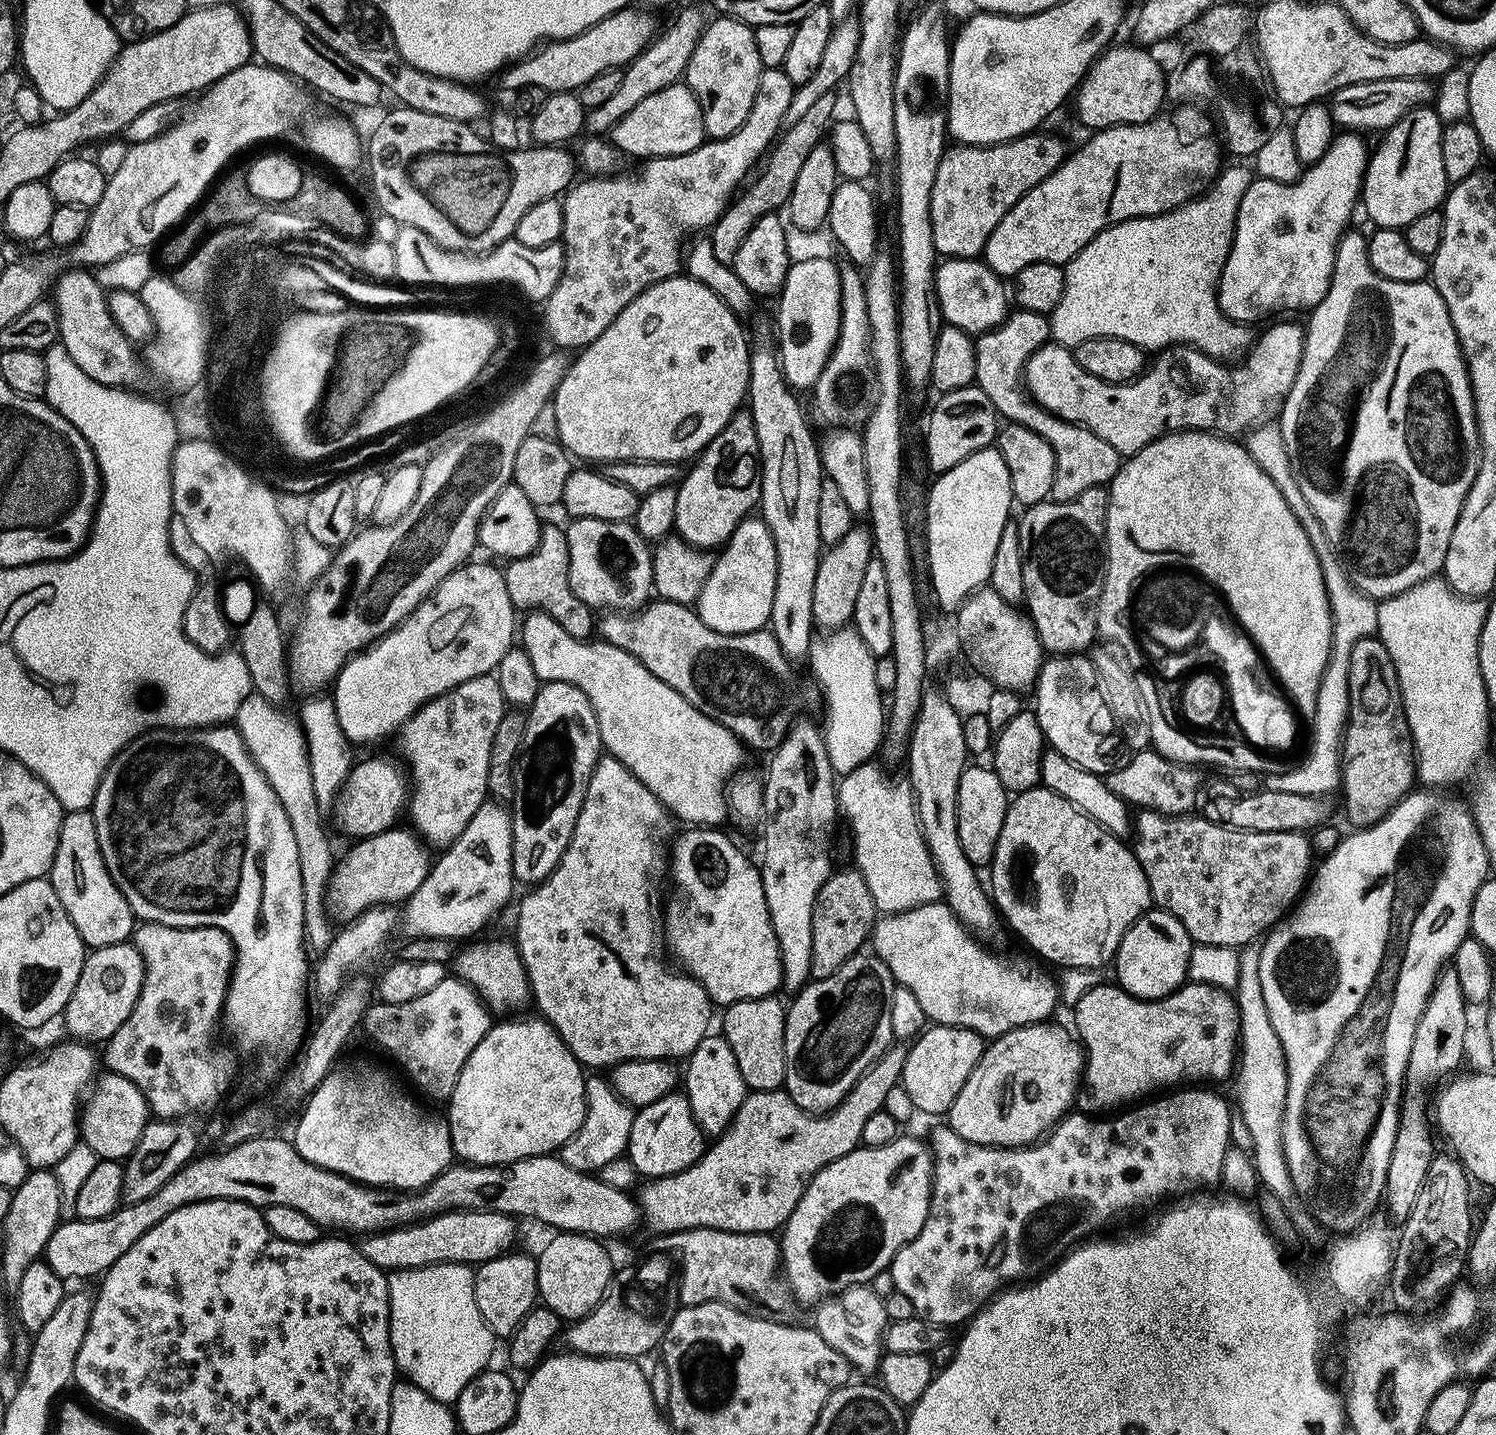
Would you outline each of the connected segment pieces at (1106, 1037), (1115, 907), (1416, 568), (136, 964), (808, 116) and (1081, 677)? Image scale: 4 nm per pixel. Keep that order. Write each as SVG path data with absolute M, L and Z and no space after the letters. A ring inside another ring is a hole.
M1101 982L1098 986L1094 986L1090 990L1086 990L1086 994L1082 994L1082 998L1078 998L1078 1002L1071 1009L1072 1020L1076 1023L1076 1028L1074 1027L1075 1035L1078 1037L1079 1043L1082 1045L1086 1053L1086 1059L1084 1061L1084 1075L1082 1077L1080 1091L1075 1102L1075 1107L1079 1109L1079 1111L1085 1114L1104 1114L1109 1110L1119 1109L1121 1106L1127 1105L1129 1102L1139 1101L1141 1098L1147 1097L1149 1094L1159 1093L1161 1090L1172 1090L1177 1086L1187 1085L1189 1082L1224 1080L1228 1075L1233 1075L1234 1069L1238 1064L1240 1012L1237 1008L1235 999L1233 999L1225 989L1216 988L1213 984L1185 982L1181 984L1176 991L1171 992L1169 996L1164 996L1160 1000L1139 1000L1137 996L1132 996L1125 988L1120 987L1119 983L1111 983L1112 984Z
M1037 786L1035 788L1031 788L1030 790L1026 790L1025 792L1021 792L1019 794L1013 795L1011 797L1010 803L1008 805L1008 809L1006 810L1006 822L1002 822L1002 834L998 838L998 846L996 847L996 853L994 854L994 858L992 859L990 865L990 873L992 872L992 888L990 884L990 895L995 903L997 913L1001 917L1004 916L1008 919L1008 924L1013 928L1014 931L1017 932L1018 935L1021 936L1022 939L1025 940L1026 943L1029 944L1030 947L1033 948L1034 951L1037 952L1038 955L1041 956L1044 960L1049 960L1052 964L1060 964L1059 967L1061 969L1066 968L1095 968L1097 970L1103 969L1103 964L1111 965L1113 961L1116 959L1116 951L1118 950L1118 946L1122 942L1122 938L1126 934L1126 930L1130 930L1130 926L1133 924L1136 919L1139 918L1144 912L1149 911L1153 907L1152 903L1152 895L1150 894L1150 886L1146 882L1146 874L1142 874L1142 866L1138 862L1138 858L1136 857L1135 851L1131 847L1128 848L1124 845L1125 841L1121 839L1121 837L1115 836L1114 834L1110 834L1104 829L1102 826L1098 826L1098 822L1094 822L1089 818L1085 812L1079 812L1073 804L1070 802L1066 802L1066 798L1058 798L1058 794L1054 794L1049 788L1043 786Z
M1349 230L1341 236L1340 245L1336 247L1334 270L1330 278L1330 286L1326 290L1326 298L1322 298L1322 302L1318 302L1318 306L1311 309L1309 316L1312 317L1306 320L1302 362L1300 363L1300 369L1296 375L1294 386L1288 391L1288 396L1284 399L1284 403L1278 413L1278 427L1284 439L1286 450L1290 454L1290 466L1298 478L1298 486L1302 486L1302 494L1306 497L1306 502L1310 502L1310 510L1314 510L1318 522L1322 522L1324 539L1329 540L1333 548L1342 557L1343 563L1346 565L1357 590L1364 592L1367 596L1371 596L1377 602L1383 602L1392 596L1397 596L1406 590L1410 590L1418 582L1433 579L1443 569L1446 550L1450 546L1450 534L1454 534L1454 522L1458 522L1458 514L1466 502L1466 494L1470 494L1470 488L1474 486L1474 478L1478 474L1478 466L1480 465L1480 431L1476 425L1476 404L1472 400L1472 383L1468 377L1468 364L1464 360L1464 351L1460 348L1458 334L1454 330L1454 322L1450 322L1450 314L1446 310L1446 302L1442 302L1442 294L1438 294L1435 284L1425 282L1424 280L1419 280L1418 282L1394 282L1390 278L1382 278L1382 274L1375 272L1368 261L1368 242L1365 233L1362 234L1355 232L1355 230ZM1344 392L1380 392L1380 396L1384 401L1377 408L1372 408L1370 401L1351 400L1350 397L1344 396Z
M125 942L91 949L85 955L82 974L78 974L78 986L74 986L74 994L70 994L70 1002L66 1002L62 1013L62 1021L72 1035L69 1037L92 1046L107 1042L118 1026L130 1018L143 981L144 963L135 943Z
M829 94L818 98L818 102L814 102L810 110L806 110L806 114L798 118L798 122L783 129L782 135L772 146L767 160L763 163L764 171L761 172L760 178L740 198L738 196L729 203L716 223L712 225L710 239L718 262L731 266L734 262L734 254L738 254L738 246L742 246L742 238L750 234L750 226L754 226L758 218L783 209L787 205L794 190L794 182L802 171L802 162L806 162L806 157L810 154L810 150L814 150L814 146L821 144L834 123L834 117L837 115L834 97L835 95Z
M1056 654L1045 659L1036 679L1034 711L1038 726L1044 731L1047 747L1070 758L1078 766L1107 777L1127 762L1130 752L1122 743L1112 711L1100 692L1096 665L1084 654Z

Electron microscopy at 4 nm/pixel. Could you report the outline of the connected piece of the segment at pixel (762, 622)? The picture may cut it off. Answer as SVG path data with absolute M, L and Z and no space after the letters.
M749 518L743 520L734 530L727 544L716 556L716 564L712 567L706 586L700 591L698 615L710 630L718 630L722 634L742 634L743 632L761 631L772 619L772 603L774 602L774 586L776 585L776 547L770 530L763 519Z

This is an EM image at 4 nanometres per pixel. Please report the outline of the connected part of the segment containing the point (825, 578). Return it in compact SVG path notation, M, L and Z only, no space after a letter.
M853 526L850 534L842 538L842 542L831 545L821 555L818 574L814 578L814 606L812 622L817 629L835 630L845 627L852 620L854 602L858 602L858 594L862 591L862 581L866 575L866 566L874 558L872 533L867 527Z

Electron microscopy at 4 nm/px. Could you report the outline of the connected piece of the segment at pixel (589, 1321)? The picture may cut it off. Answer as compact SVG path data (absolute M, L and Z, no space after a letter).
M618 1282L608 1285L608 1293L586 1314L581 1320L571 1321L570 1326L565 1327L562 1332L562 1339L569 1344L573 1353L582 1356L601 1356L602 1358L622 1358L623 1360L636 1360L644 1356L647 1352L652 1352L661 1347L664 1339L664 1332L660 1324L656 1324L656 1314L652 1314L652 1322L648 1316L634 1316L634 1310L620 1310L620 1300L618 1300Z

